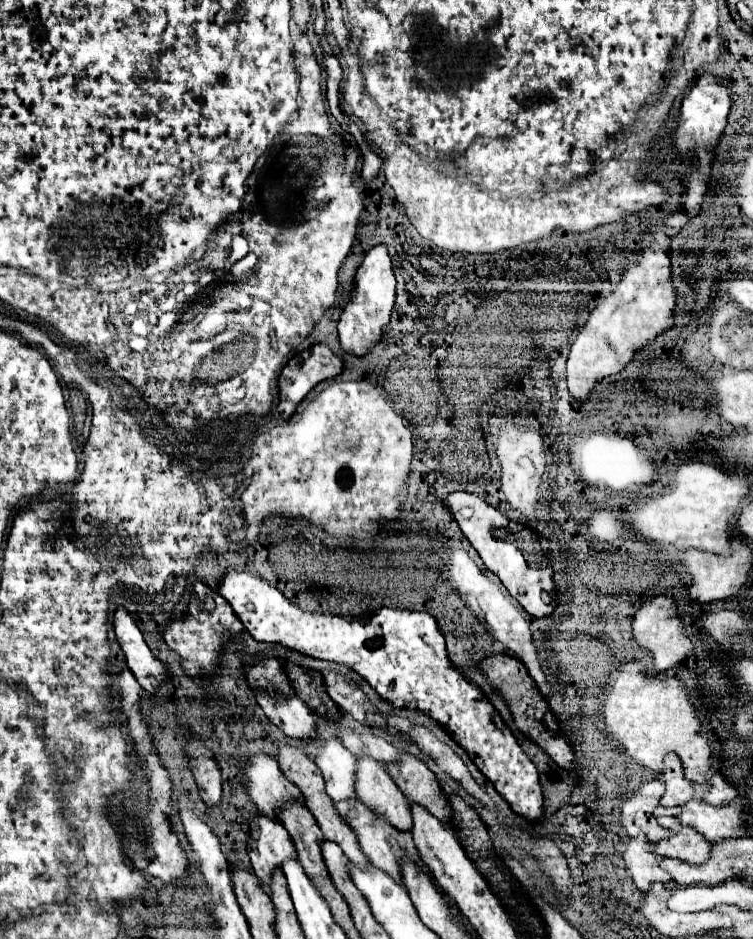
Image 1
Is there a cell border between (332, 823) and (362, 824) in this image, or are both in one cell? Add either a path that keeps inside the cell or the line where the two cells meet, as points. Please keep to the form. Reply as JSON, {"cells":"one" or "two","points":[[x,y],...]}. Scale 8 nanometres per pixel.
{"cells":"two","points":[[334,802],[339,815],[348,822],[351,829],[355,832],[361,844],[361,849],[369,858],[371,865]]}

